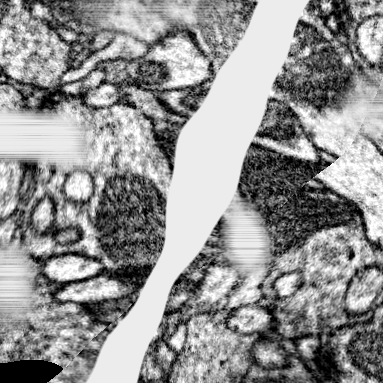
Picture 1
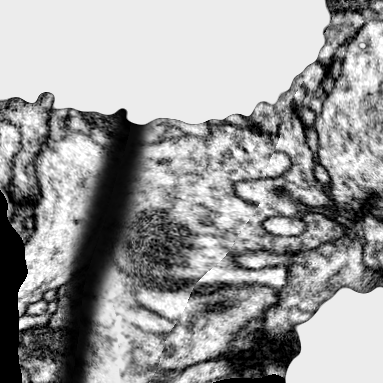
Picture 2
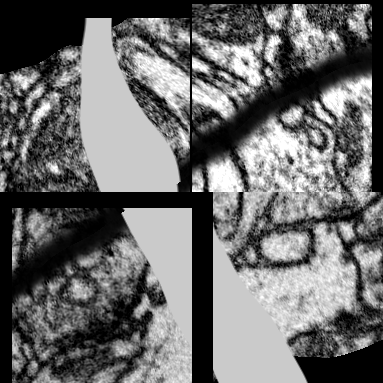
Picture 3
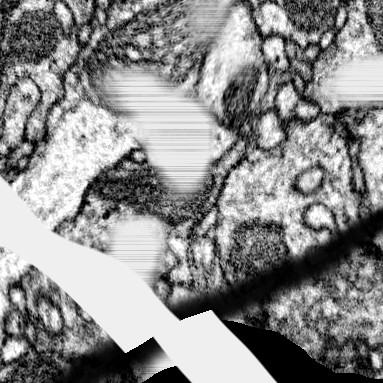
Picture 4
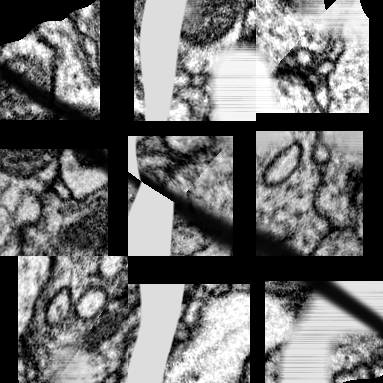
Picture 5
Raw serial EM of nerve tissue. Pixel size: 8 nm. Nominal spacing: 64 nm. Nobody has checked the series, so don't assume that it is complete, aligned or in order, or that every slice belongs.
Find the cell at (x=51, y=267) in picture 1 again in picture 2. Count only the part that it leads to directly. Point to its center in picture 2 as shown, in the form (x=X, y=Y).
(x=257, y=261)

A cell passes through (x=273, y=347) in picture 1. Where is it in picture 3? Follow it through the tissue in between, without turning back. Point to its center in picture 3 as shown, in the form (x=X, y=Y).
(x=102, y=380)

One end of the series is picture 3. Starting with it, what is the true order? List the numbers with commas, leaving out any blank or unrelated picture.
3, 5, 2, 4, 1

